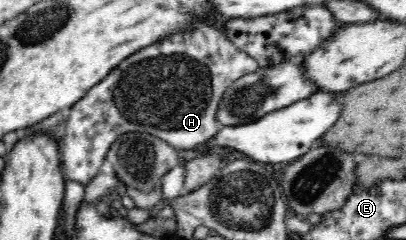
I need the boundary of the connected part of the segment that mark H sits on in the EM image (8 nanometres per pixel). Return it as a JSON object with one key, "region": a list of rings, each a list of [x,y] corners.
{"region":[[[200,22],[190,33],[178,33],[130,55],[82,99],[68,109],[60,139],[64,178],[86,187],[100,172],[110,146],[128,132],[153,135],[178,149],[192,149],[214,137],[225,125],[217,120],[224,93],[242,76],[254,73],[258,63],[232,44],[213,24]]]}

